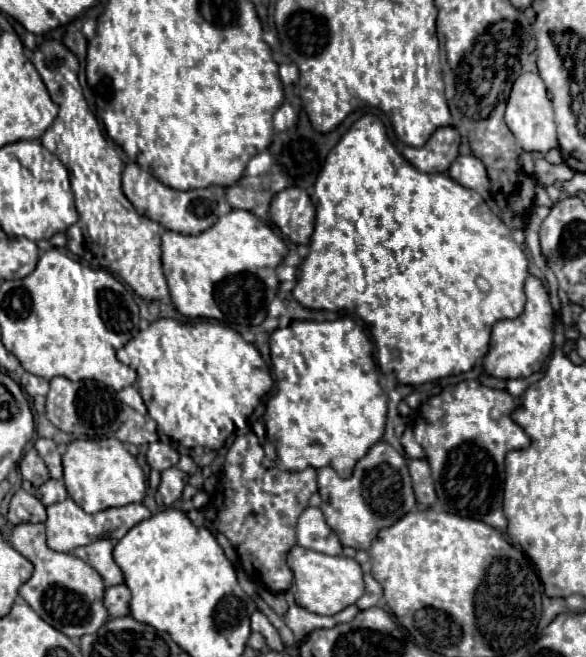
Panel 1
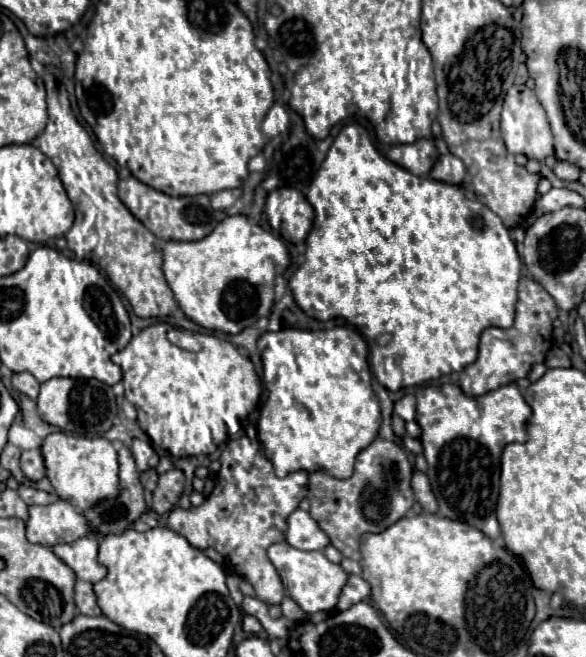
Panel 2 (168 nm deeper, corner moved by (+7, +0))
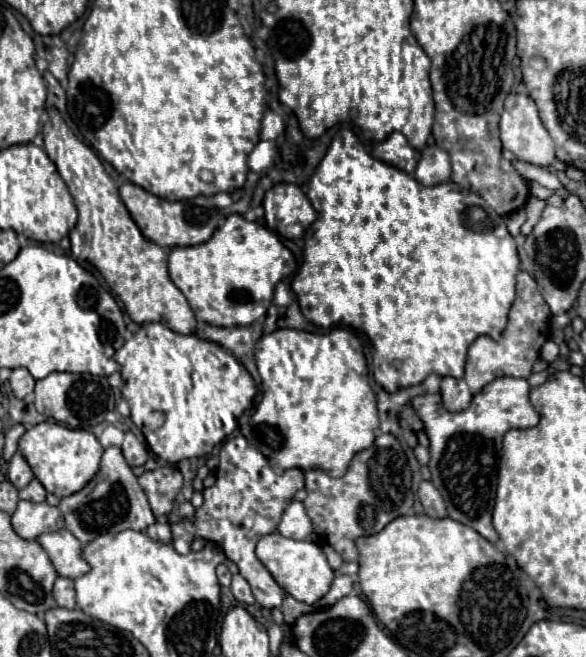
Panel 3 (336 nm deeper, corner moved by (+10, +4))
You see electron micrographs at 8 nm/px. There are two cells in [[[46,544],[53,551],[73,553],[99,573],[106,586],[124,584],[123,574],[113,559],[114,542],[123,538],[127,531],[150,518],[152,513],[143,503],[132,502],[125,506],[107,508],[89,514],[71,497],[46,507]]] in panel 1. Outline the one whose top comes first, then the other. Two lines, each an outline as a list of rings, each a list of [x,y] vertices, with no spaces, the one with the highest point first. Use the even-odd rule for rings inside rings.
[[[71,497],[65,498],[63,502],[47,506],[46,514],[46,544],[51,550],[64,553],[72,553],[72,550],[75,550],[78,546],[92,544],[101,538],[108,538],[108,540],[116,542],[116,540],[123,538],[133,526],[137,526],[152,515],[148,508],[139,502],[132,502],[125,506],[107,508],[102,512],[89,514]]]
[[[101,538],[92,544],[78,546],[72,553],[99,573],[106,586],[124,584],[123,574],[113,559],[114,542]]]

